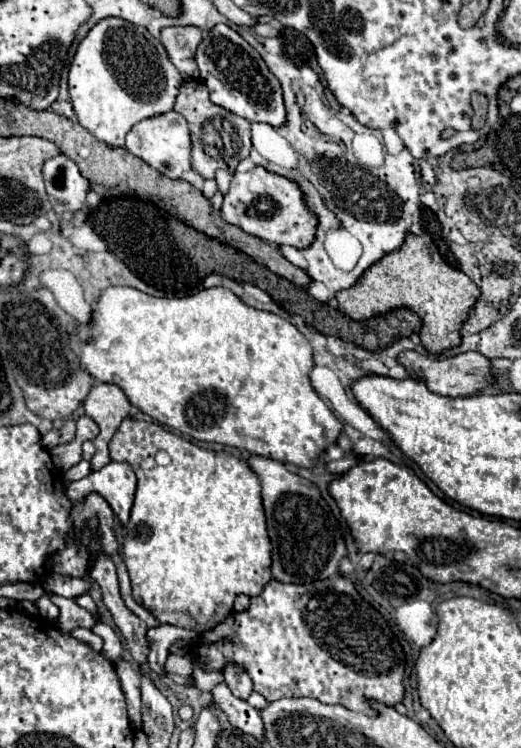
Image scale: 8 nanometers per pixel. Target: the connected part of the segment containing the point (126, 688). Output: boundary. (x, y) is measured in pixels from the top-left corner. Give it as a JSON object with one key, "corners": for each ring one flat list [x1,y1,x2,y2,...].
{"corners":[[119,661,115,665,119,681,121,681,121,689,125,693,125,701,127,701,127,713,129,713,129,721,131,727,137,731,141,727,141,677,140,674,131,667,131,663,127,661]]}

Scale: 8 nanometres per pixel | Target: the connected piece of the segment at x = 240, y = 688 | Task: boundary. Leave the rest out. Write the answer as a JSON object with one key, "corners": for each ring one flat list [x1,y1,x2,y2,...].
{"corners":[[229,663,229,665,225,667,223,675,225,675,225,683,231,685,231,693,233,693,235,697,247,699,247,697,251,695,253,685,251,685,251,679,249,679,249,675,245,673,243,667,239,667,239,665,235,665,235,663]]}

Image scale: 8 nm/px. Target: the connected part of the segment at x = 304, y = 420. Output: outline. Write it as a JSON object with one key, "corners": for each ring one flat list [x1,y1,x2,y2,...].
{"corners":[[109,287,103,291,101,299,97,301,95,309,93,309,93,319,89,325,79,325,73,333,71,333,71,349,81,357,81,365,85,371,89,371,97,381,101,383,115,383,119,385,127,399,139,407,143,413,147,413,151,419,169,425,173,429,179,429,181,433,187,433,199,441,215,441,221,445,229,445,229,447,237,447,237,449,245,449,251,455,261,455,261,457,269,457,281,463,293,463,297,467,315,467,317,461,321,459,321,455,337,443,341,431,343,431,343,423,331,413,331,409,321,401,321,397,315,393,311,381,309,381,309,373,313,369,313,351,311,351,311,343,301,335,301,331,291,325,287,319,269,313,269,311,259,311,255,307,245,305,241,299,237,299,229,289,225,287,213,287,213,289,203,289,195,295,187,295,187,297,153,297,147,295,139,289,133,287]]}

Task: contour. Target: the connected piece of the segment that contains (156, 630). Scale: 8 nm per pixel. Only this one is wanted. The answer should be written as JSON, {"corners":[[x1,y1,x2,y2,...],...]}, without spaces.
{"corners":[[159,623,155,627,147,629,147,641,149,641,149,667,163,675,163,663,169,655,169,647,175,641,187,641,187,643,197,643,197,633,189,631,189,629,181,629,175,625,167,625,167,623]]}

